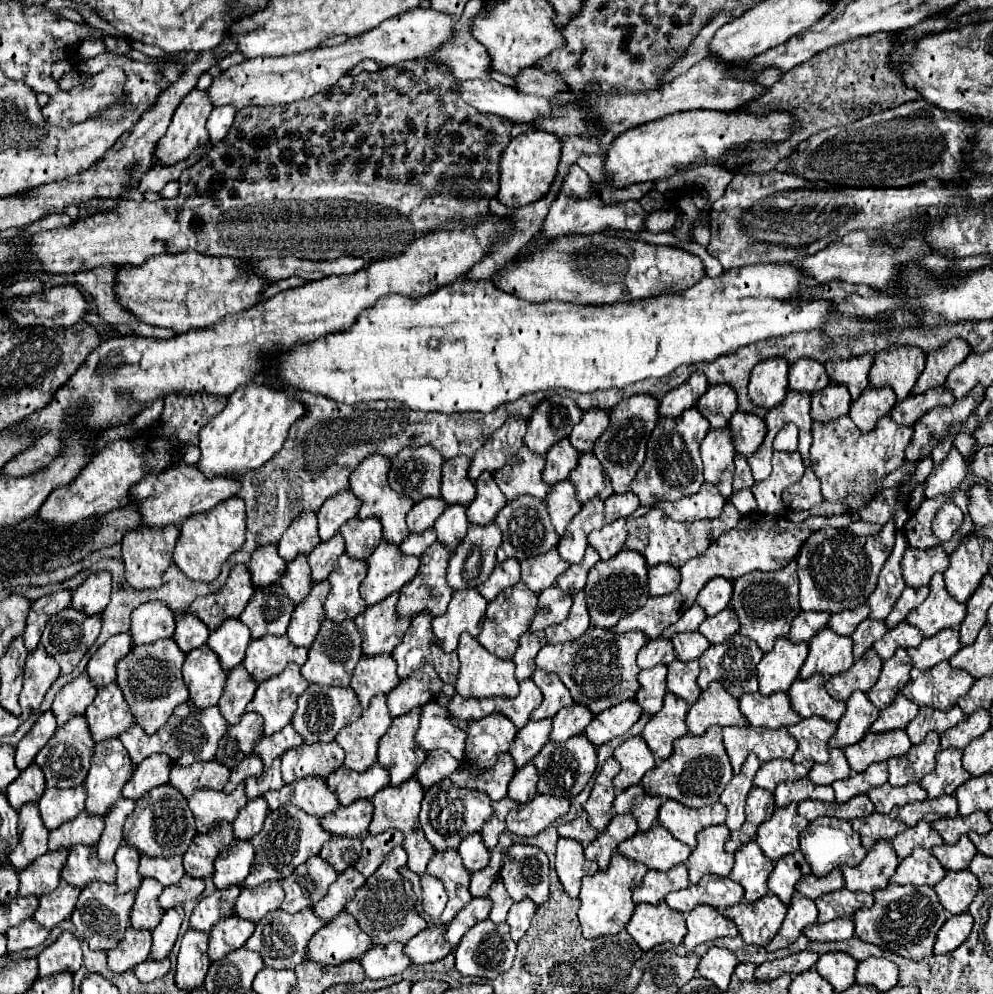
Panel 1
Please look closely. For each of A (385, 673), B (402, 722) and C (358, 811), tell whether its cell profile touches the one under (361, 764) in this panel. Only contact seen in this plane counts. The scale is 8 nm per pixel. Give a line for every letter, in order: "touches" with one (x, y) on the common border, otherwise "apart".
A: touches (373, 697)
B: touches (380, 740)
C: apart

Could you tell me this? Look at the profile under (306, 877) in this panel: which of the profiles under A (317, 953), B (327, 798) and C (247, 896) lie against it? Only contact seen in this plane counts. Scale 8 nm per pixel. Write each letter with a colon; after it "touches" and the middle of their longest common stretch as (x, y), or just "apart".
A: apart
B: apart
C: touches (283, 892)

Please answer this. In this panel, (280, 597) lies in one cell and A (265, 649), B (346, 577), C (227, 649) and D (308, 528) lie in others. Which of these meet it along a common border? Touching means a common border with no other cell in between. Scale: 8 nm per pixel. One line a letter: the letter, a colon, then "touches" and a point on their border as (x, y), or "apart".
A: touches (269, 635)
B: apart
C: touches (246, 627)
D: apart

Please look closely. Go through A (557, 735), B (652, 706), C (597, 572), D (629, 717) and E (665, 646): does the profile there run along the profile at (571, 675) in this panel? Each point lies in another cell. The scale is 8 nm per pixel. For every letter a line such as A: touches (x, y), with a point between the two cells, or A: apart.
A: touches (585, 706)
B: touches (638, 684)
C: touches (601, 627)
D: touches (613, 706)
E: touches (637, 655)

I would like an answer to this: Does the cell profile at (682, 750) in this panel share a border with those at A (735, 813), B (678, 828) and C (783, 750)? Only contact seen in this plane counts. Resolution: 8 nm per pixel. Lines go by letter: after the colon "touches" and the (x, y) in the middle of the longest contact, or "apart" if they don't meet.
A: touches (724, 788)
B: touches (687, 805)
C: touches (725, 751)

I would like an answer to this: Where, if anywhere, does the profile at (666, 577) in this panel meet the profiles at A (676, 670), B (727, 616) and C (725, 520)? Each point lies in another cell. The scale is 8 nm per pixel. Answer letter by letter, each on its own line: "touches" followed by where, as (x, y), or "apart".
A: apart
B: apart
C: touches (667, 564)

